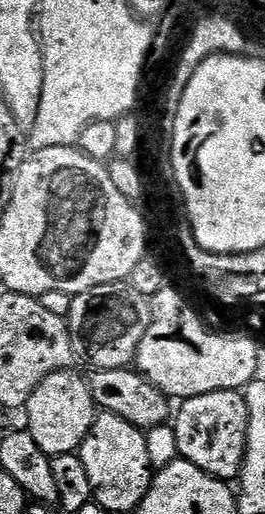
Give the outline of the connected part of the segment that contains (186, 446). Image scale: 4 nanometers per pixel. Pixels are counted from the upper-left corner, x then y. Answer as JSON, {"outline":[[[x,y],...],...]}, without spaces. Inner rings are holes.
{"outline":[[[219,389],[184,399],[180,406],[172,423],[179,457],[215,479],[236,481],[247,457],[249,414],[246,395],[238,390]]]}

